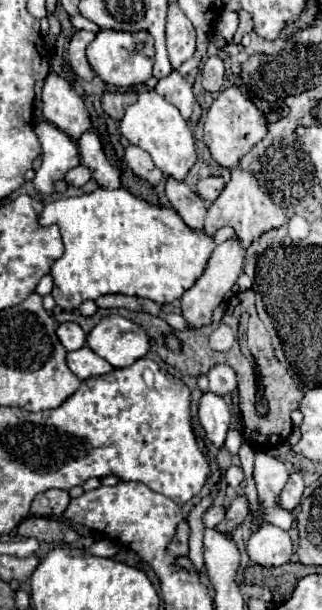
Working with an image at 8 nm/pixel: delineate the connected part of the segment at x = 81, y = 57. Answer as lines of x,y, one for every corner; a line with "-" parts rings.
78,31
78,33
72,37
70,45
68,45
68,55
66,55
66,59
68,59
70,67
72,67
72,71
74,71
80,79
84,79
84,81
92,81
92,79
94,79
94,71
92,71
88,59
86,59
86,47
88,47
88,43
90,43
94,37
96,37
96,35
90,33
90,31

